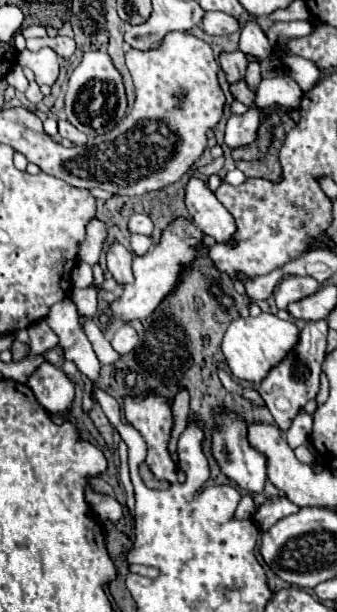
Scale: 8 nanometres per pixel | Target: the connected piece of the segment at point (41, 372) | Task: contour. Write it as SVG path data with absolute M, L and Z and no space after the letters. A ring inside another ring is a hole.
M43 362L29 376L27 384L45 410L65 412L71 408L71 402L75 396L75 386L61 368L53 366L49 362Z

